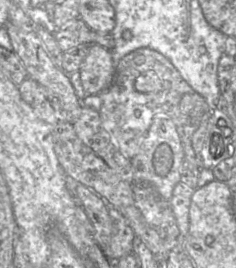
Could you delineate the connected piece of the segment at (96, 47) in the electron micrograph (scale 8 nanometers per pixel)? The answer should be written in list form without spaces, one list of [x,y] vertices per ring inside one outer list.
[[[89,44],[87,55],[79,69],[86,94],[94,95],[105,91],[114,81],[115,67],[111,50],[99,44]]]

